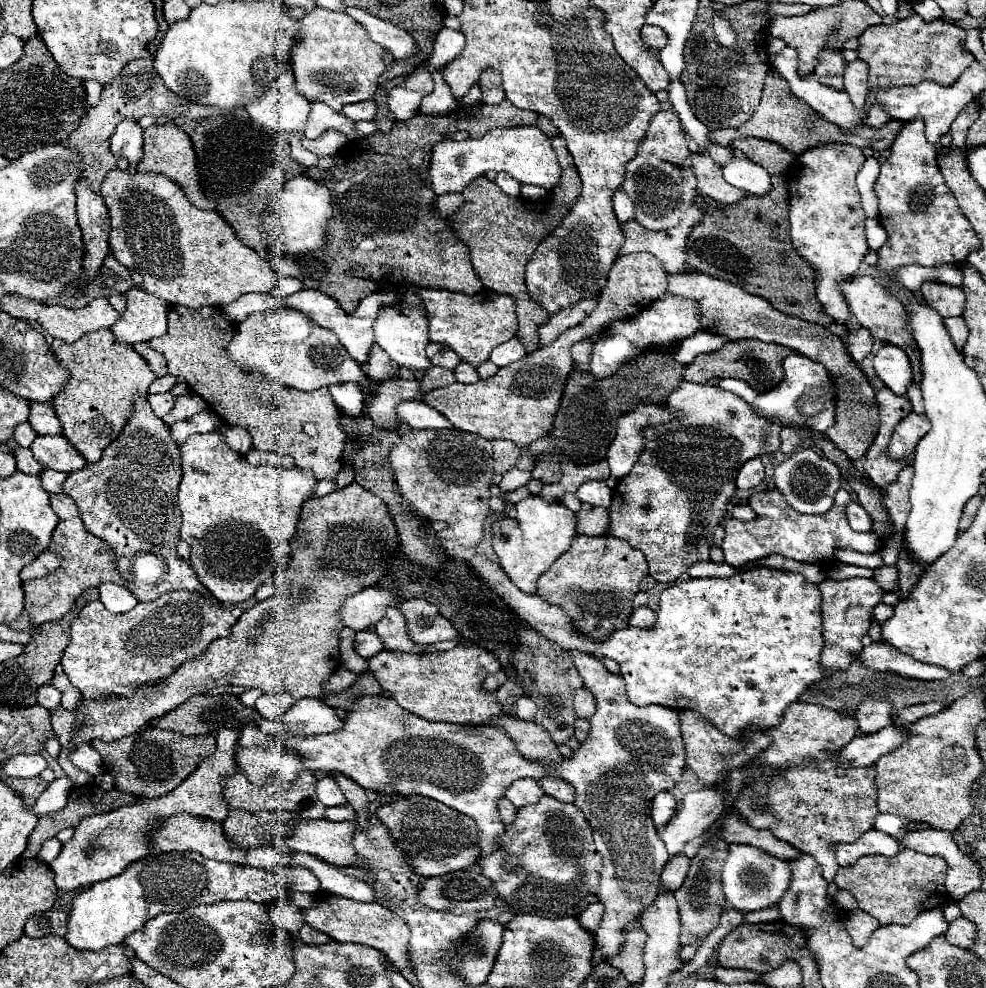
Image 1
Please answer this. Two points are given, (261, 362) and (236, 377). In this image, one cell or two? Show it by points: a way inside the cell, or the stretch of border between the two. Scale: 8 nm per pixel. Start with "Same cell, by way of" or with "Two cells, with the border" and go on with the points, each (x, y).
Two cells, with the border (235, 332), (233, 340), (228, 344), (228, 354), (230, 354), (232, 360), (235, 360), (242, 368), (256, 371), (292, 388)

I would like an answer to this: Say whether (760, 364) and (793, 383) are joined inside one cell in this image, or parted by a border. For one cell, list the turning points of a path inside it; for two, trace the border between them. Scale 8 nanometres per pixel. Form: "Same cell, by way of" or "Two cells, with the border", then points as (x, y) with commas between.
Two cells, with the border (738, 380), (747, 382), (748, 386), (754, 387), (760, 394), (775, 389), (776, 384), (779, 384), (784, 379), (783, 361), (790, 354), (796, 353)

